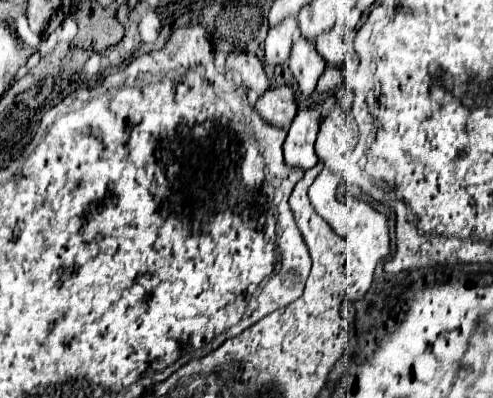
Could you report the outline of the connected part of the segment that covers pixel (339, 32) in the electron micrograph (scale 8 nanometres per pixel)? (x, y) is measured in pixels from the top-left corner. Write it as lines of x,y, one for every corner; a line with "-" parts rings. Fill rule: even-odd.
336,26
334,30
318,36
316,48
326,64
332,64
336,68
344,68
344,64
348,62
348,48
344,44
346,30
348,30
346,26

